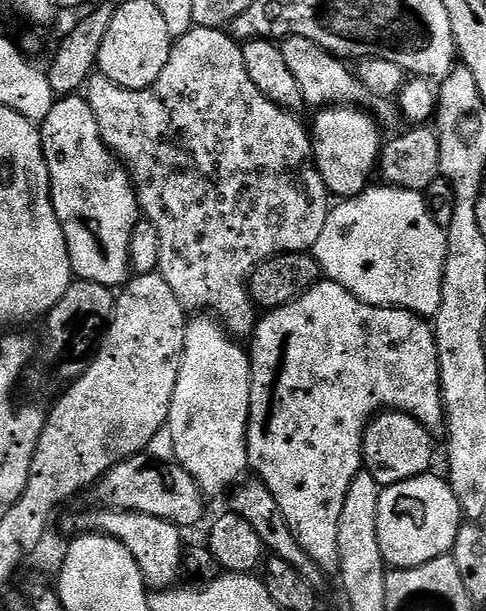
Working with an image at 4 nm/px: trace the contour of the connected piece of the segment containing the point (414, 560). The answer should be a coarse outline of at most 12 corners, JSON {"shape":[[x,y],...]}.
{"shape":[[445,478],[385,488],[376,529],[391,568],[450,555],[464,516]]}

